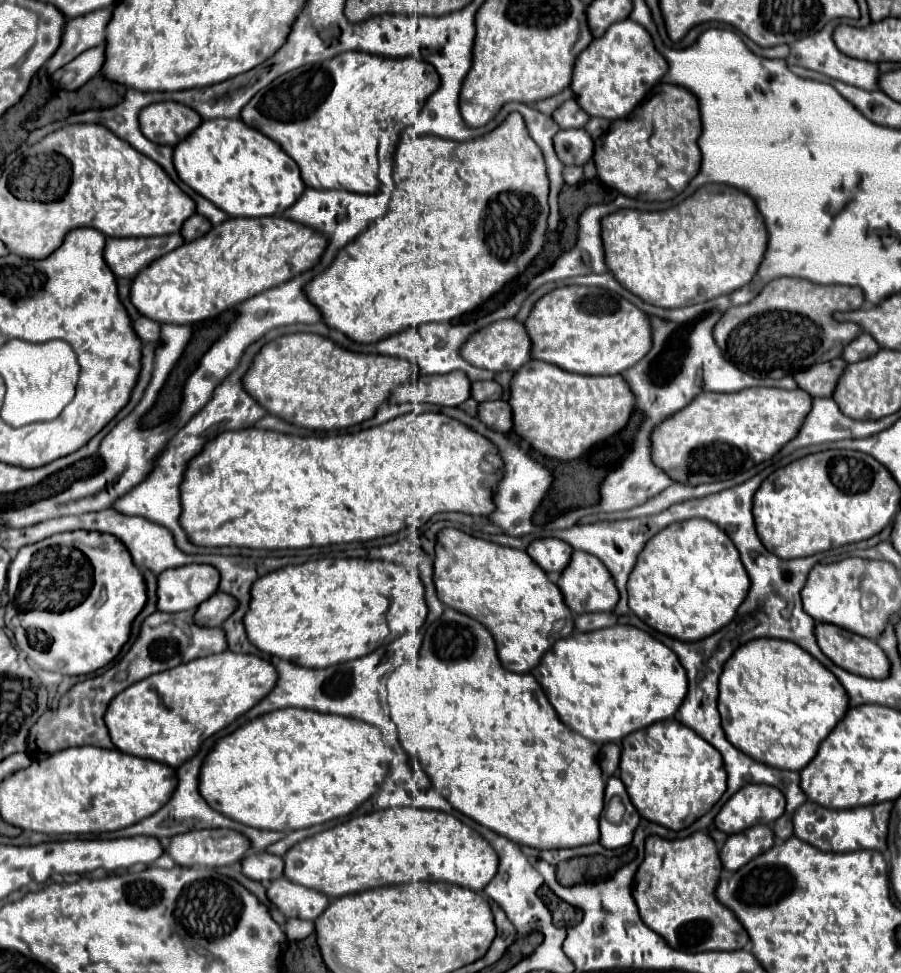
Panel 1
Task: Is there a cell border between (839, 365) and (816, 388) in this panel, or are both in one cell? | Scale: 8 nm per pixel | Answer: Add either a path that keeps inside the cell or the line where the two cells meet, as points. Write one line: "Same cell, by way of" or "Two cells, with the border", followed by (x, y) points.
Same cell, by way of (832, 382)

